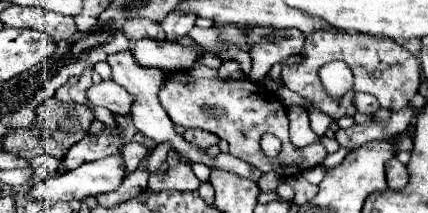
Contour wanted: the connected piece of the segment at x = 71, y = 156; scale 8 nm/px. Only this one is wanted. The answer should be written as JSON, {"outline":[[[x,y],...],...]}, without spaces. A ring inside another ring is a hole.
{"outline":[[[116,127],[114,131],[104,129],[98,137],[86,135],[80,143],[72,145],[70,151],[66,153],[66,157],[60,161],[60,165],[64,169],[76,169],[76,165],[82,165],[82,163],[96,161],[96,159],[102,159],[102,157],[118,153],[120,145],[122,145],[120,127]]]}

